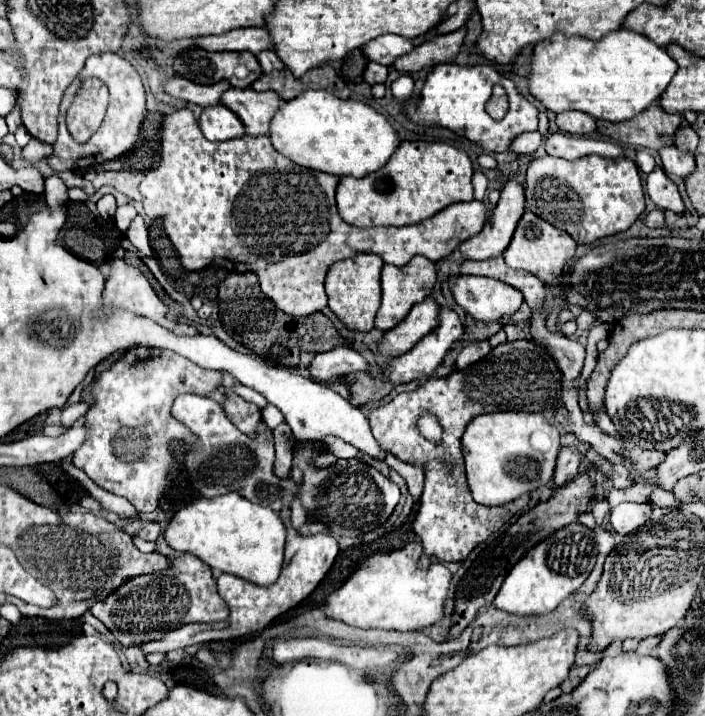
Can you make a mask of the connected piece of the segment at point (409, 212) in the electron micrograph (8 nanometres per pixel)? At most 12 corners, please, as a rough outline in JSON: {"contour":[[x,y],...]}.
{"contour":[[402,141],[384,169],[342,177],[340,217],[404,227],[472,201],[472,163]]}

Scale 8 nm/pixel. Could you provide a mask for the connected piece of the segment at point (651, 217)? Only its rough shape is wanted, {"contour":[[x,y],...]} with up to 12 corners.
{"contour":[[660,209],[644,217],[646,227],[664,227],[664,213]]}

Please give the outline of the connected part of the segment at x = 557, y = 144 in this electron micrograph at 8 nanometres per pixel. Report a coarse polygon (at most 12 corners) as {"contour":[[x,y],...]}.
{"contour":[[548,135],[544,151],[552,157],[584,155],[622,157],[624,149],[610,141]]}

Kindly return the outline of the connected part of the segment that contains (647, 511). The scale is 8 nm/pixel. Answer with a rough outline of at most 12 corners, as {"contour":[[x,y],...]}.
{"contour":[[620,503],[610,511],[616,533],[628,535],[652,515],[650,503]]}

